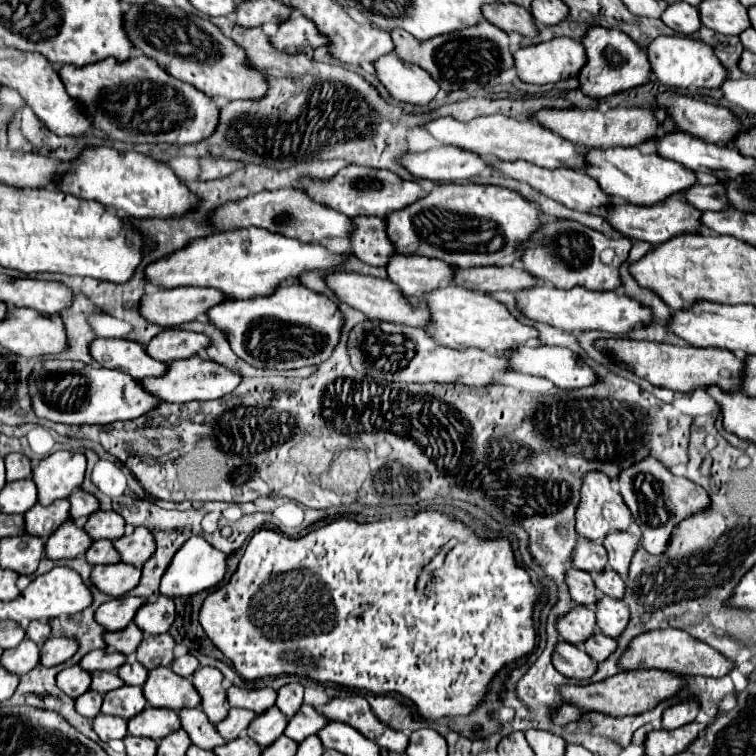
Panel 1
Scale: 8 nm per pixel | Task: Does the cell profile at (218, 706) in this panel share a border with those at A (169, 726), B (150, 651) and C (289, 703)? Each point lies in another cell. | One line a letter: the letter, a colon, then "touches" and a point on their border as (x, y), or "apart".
A: apart
B: apart
C: apart

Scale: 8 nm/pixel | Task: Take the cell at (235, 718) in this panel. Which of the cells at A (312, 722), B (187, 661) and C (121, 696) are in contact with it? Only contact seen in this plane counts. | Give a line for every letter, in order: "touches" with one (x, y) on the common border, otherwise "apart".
A: apart
B: apart
C: apart

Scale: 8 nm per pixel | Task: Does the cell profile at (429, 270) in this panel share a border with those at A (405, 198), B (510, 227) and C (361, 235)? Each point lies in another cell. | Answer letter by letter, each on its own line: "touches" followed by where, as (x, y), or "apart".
A: apart
B: touches (426, 257)
C: touches (388, 259)

